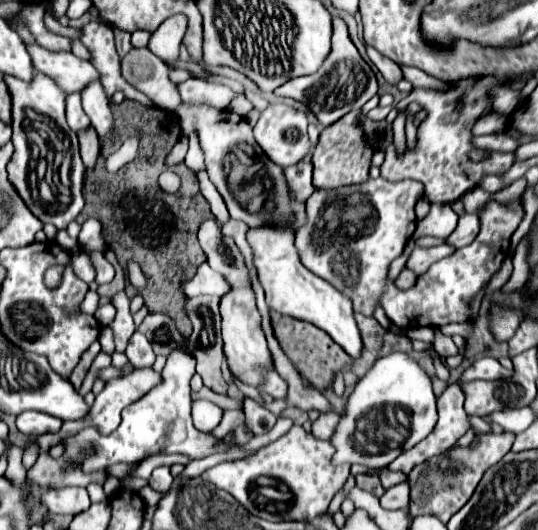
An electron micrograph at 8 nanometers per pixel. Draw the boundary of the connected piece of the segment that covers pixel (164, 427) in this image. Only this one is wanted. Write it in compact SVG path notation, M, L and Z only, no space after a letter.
M186 342L178 346L172 354L168 354L166 366L162 370L164 382L150 390L146 396L142 396L138 402L130 404L122 410L122 422L120 426L108 434L102 436L94 428L86 428L78 432L72 438L66 438L66 452L62 456L62 462L74 462L80 464L84 472L96 472L106 470L112 464L118 462L140 462L142 458L148 458L152 454L188 454L190 458L204 458L214 452L224 452L230 446L220 444L210 434L204 434L194 428L192 416L190 416L190 378L194 374L196 358L186 348Z

